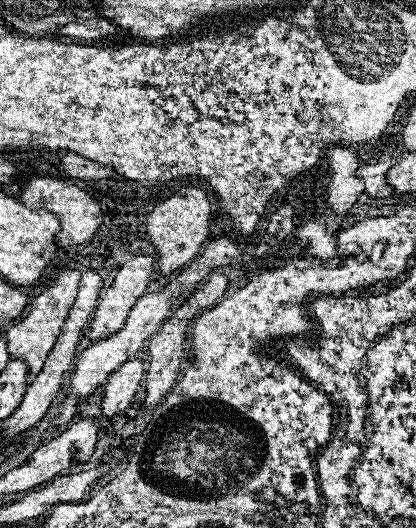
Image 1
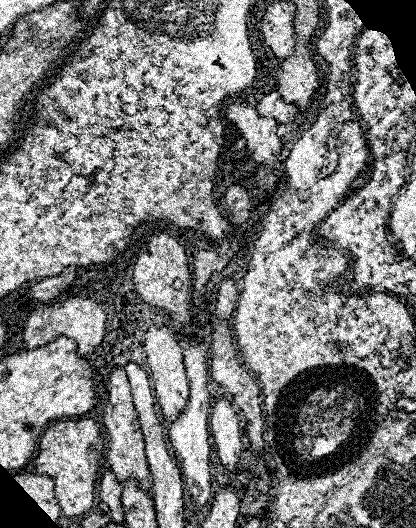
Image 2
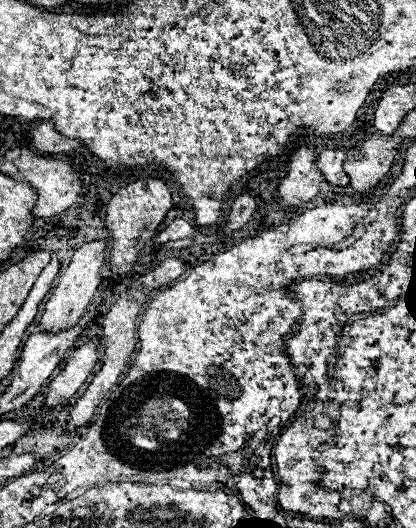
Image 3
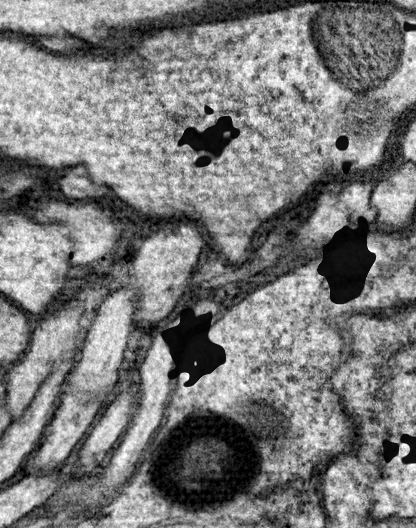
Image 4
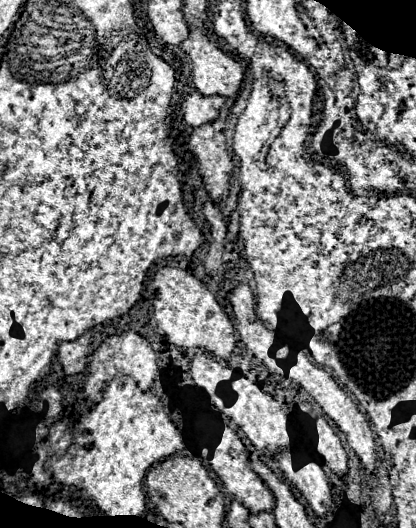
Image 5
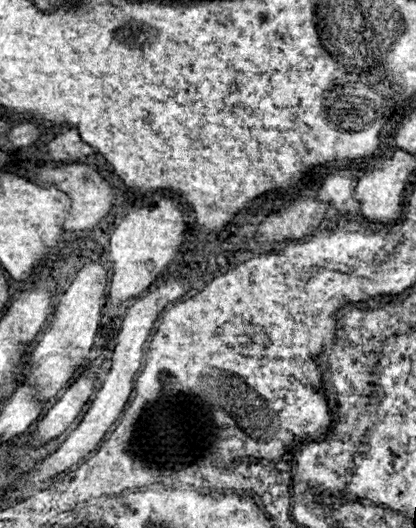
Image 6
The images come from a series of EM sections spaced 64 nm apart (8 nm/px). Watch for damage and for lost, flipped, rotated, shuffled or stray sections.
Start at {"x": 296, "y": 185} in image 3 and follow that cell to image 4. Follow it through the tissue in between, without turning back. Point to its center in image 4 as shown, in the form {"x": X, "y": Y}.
{"x": 330, "y": 219}

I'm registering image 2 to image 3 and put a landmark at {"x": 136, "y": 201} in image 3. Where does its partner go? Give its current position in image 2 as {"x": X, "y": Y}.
{"x": 155, "y": 273}

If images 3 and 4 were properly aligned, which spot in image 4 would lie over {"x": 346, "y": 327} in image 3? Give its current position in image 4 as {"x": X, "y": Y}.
{"x": 384, "y": 358}

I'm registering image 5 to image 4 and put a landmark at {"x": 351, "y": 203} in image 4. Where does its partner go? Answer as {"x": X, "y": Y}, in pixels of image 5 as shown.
{"x": 198, "y": 112}

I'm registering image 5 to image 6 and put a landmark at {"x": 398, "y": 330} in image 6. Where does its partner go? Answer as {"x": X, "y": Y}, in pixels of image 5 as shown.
{"x": 353, "y": 100}

